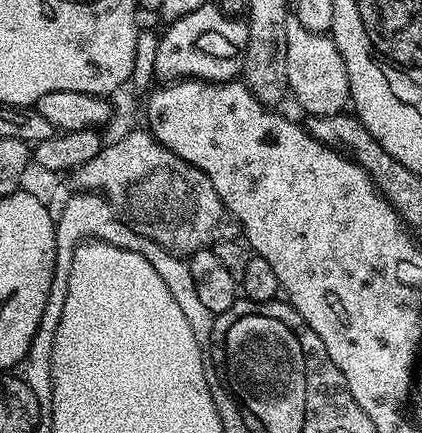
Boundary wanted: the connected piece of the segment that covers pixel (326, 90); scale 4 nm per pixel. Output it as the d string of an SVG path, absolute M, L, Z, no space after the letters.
M297 20L287 23L287 85L290 93L295 94L299 106L316 114L319 118L331 118L343 109L348 109L351 96L349 76L345 72L345 60L335 47L334 38L327 34L309 32Z

